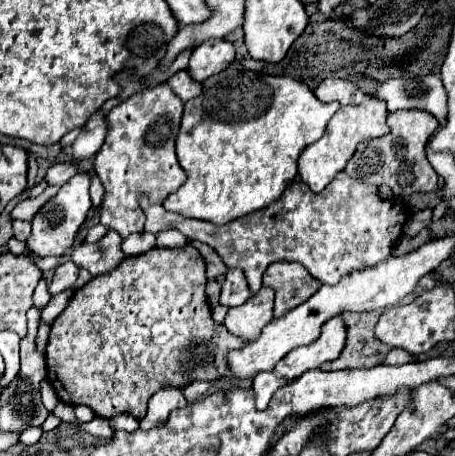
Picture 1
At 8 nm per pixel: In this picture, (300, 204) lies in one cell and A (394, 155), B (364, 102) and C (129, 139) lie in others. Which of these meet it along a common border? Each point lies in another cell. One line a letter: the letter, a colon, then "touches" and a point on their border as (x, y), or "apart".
A: touches (360, 179)
B: touches (324, 187)
C: touches (142, 209)

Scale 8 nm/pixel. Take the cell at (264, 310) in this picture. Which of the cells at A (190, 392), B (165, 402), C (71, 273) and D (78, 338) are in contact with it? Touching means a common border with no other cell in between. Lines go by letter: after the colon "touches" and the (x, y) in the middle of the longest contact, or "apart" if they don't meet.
A: apart
B: apart
C: apart
D: touches (232, 333)

